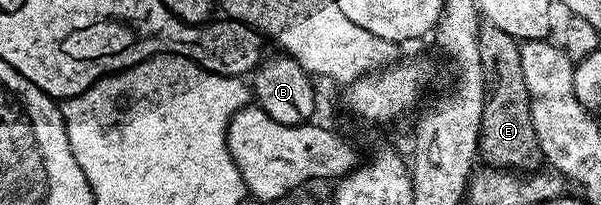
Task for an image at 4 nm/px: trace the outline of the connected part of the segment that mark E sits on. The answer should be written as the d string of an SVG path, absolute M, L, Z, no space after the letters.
M479 25L480 64L486 81L484 108L480 116L478 152L487 167L511 172L538 172L544 159L532 124L528 87L524 82L519 39L501 28Z

